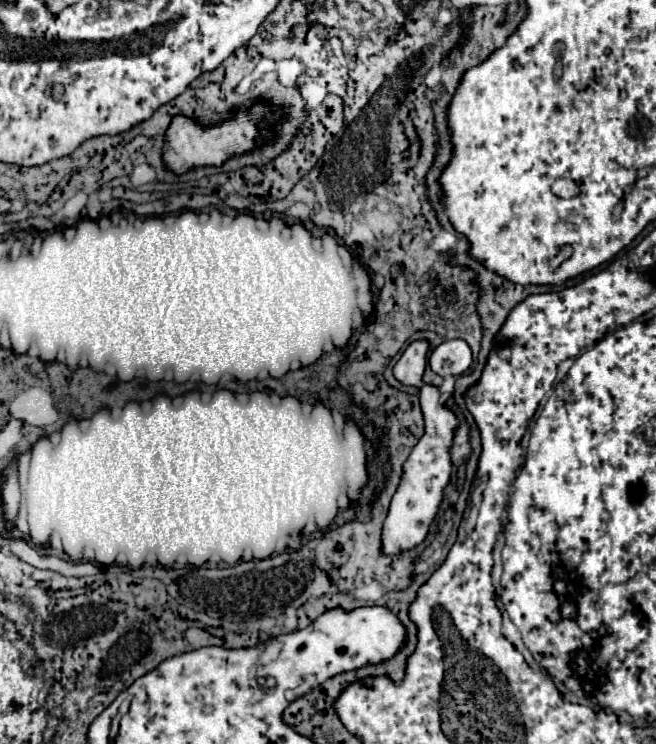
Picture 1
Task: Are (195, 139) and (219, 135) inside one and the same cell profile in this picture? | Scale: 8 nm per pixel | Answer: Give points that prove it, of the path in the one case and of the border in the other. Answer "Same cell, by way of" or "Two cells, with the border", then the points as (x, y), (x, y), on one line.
Same cell, by way of (207, 138)

